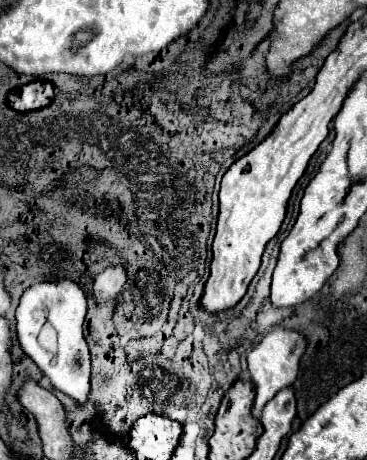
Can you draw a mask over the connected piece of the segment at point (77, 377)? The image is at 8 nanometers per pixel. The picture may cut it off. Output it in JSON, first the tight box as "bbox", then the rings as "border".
{"bbox":[17,280,91,406],"border":[[[71,280],[43,282],[25,290],[21,296],[17,318],[17,342],[27,356],[49,378],[51,386],[73,398],[79,406],[85,406],[91,380],[91,354],[83,336],[83,320],[87,312],[87,300],[83,290]]]}

